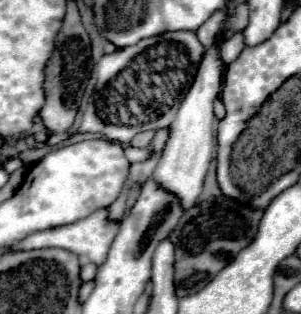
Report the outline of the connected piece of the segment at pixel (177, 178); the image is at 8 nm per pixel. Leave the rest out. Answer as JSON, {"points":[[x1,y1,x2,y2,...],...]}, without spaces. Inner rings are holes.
{"points":[[221,28,221,32,217,34,217,44,209,50,205,50,195,80,185,96,185,100,179,106,177,118,173,120,173,124,169,126,169,142,163,150,161,162,157,164,155,172,151,174,153,180,157,180,161,186,165,186,165,190,177,194,177,198,181,198,181,204,187,208,191,208,195,204,195,200,201,194,203,188,203,180,211,162,211,154,213,154,213,122,215,122,215,114,213,114,213,104,221,92,221,82,223,82,223,70,225,64,221,62,221,44,225,42,225,28]]}

